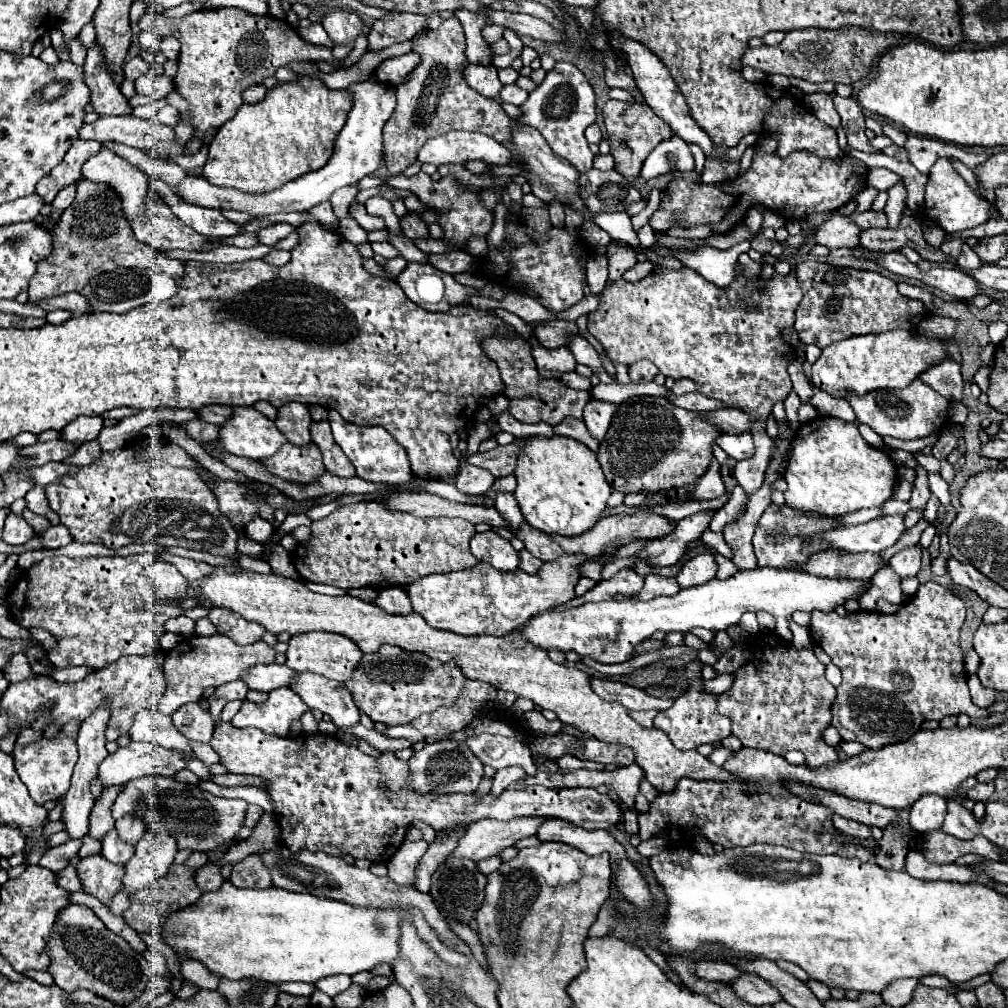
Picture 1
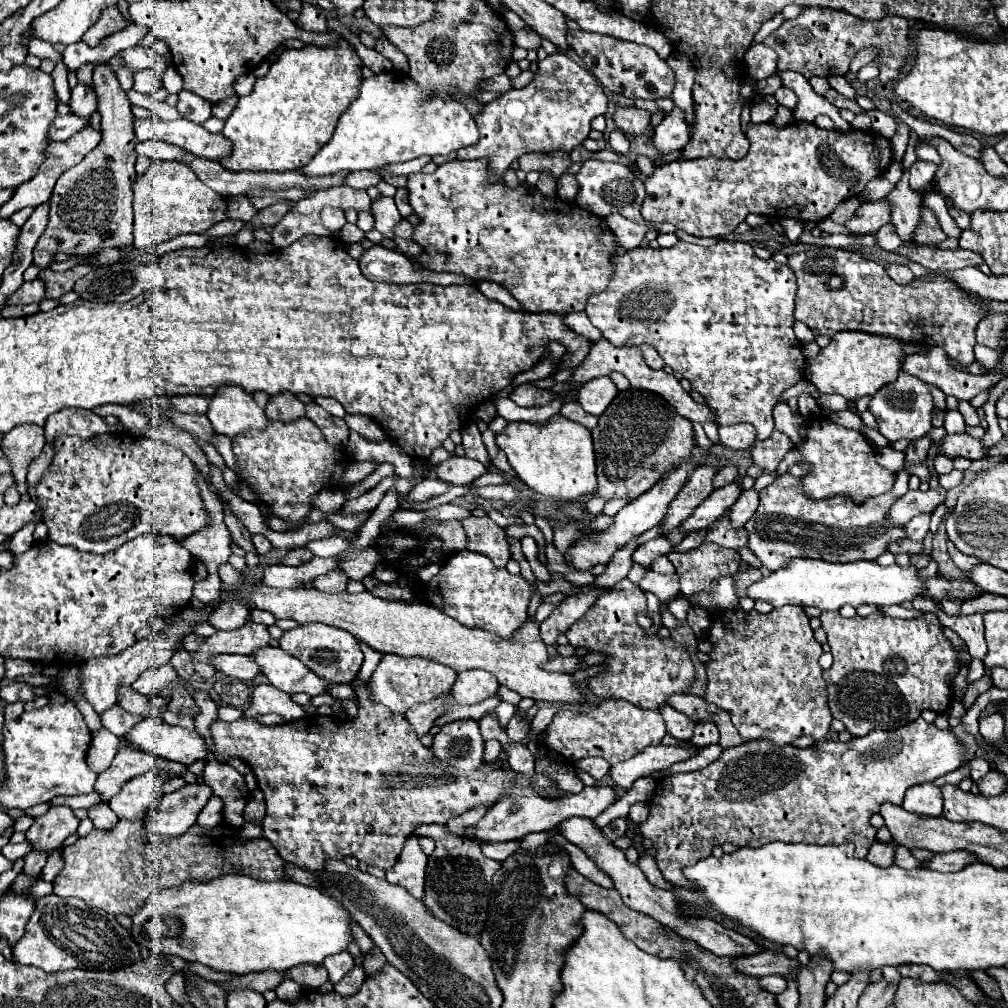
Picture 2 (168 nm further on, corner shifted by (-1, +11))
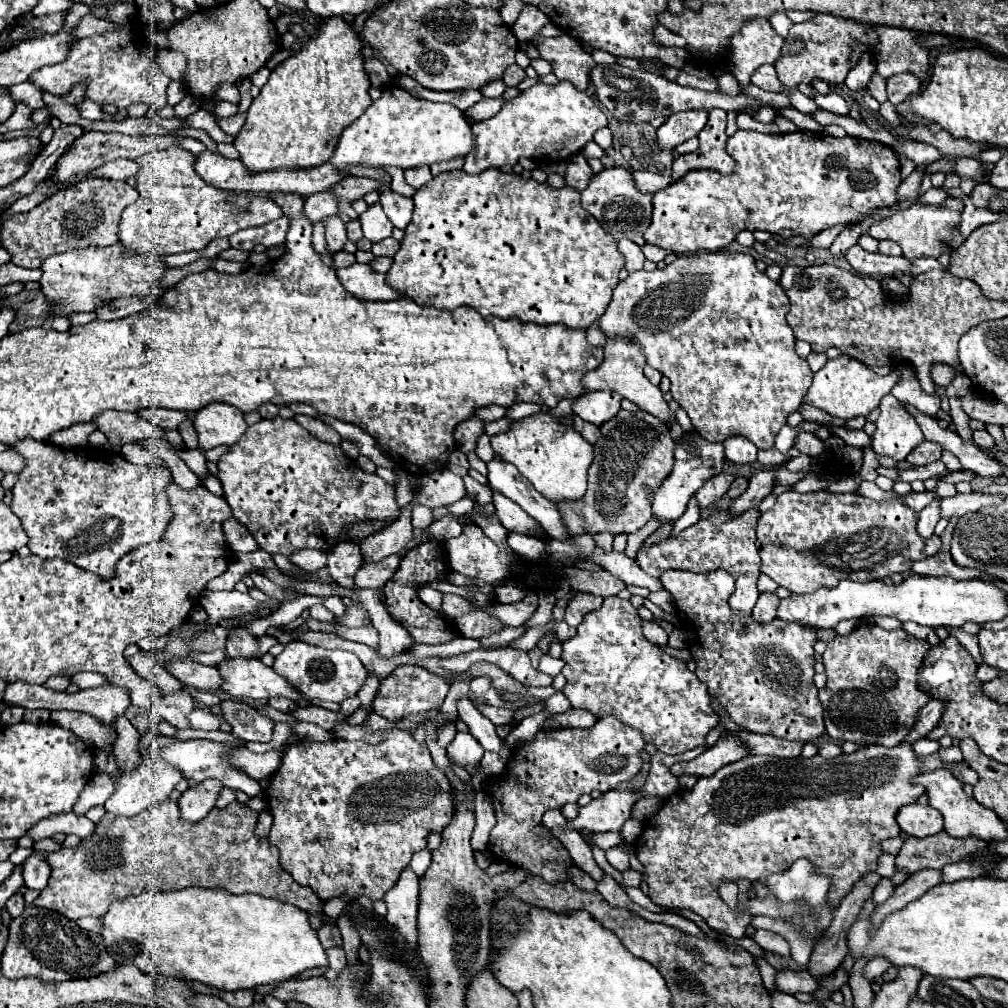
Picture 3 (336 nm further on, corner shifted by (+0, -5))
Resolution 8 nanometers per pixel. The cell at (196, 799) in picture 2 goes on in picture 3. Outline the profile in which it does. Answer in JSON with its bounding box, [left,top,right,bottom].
[178,780,222,822]

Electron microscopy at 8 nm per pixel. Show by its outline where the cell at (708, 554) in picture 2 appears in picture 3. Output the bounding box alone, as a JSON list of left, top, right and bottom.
[660,570,824,742]

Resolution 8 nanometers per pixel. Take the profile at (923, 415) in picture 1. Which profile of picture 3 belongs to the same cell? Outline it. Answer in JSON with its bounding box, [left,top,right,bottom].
[872,394,924,460]

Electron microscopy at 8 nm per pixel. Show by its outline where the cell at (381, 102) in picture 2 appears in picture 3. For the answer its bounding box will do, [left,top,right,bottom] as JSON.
[330,86,474,172]

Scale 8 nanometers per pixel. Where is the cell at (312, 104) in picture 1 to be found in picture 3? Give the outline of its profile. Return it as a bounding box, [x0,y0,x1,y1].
[234,18,372,172]

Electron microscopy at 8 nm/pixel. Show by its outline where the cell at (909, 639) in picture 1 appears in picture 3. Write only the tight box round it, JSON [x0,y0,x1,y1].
[820,624,930,746]

